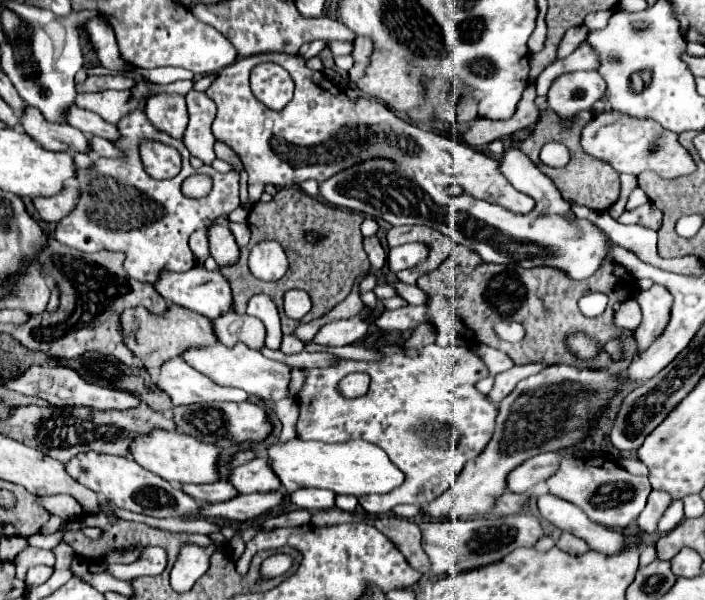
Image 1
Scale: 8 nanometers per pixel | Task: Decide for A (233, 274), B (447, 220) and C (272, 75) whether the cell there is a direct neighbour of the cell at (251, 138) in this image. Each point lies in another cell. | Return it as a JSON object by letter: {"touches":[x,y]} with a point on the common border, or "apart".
{"A":{"touches":[290,186]},"B":{"touches":[515,188]},"C":{"touches":[261,100]}}

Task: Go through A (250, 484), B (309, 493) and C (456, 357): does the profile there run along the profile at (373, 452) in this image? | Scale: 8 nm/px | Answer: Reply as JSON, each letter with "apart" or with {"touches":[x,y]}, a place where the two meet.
{"A":{"touches":[273,470]},"B":{"touches":[314,487]},"C":{"touches":[359,439]}}

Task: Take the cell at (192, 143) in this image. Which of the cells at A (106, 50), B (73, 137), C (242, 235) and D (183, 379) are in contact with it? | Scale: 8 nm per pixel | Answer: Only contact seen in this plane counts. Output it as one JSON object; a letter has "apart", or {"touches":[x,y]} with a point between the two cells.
{"A":"apart","B":"apart","C":"apart","D":"apart"}

